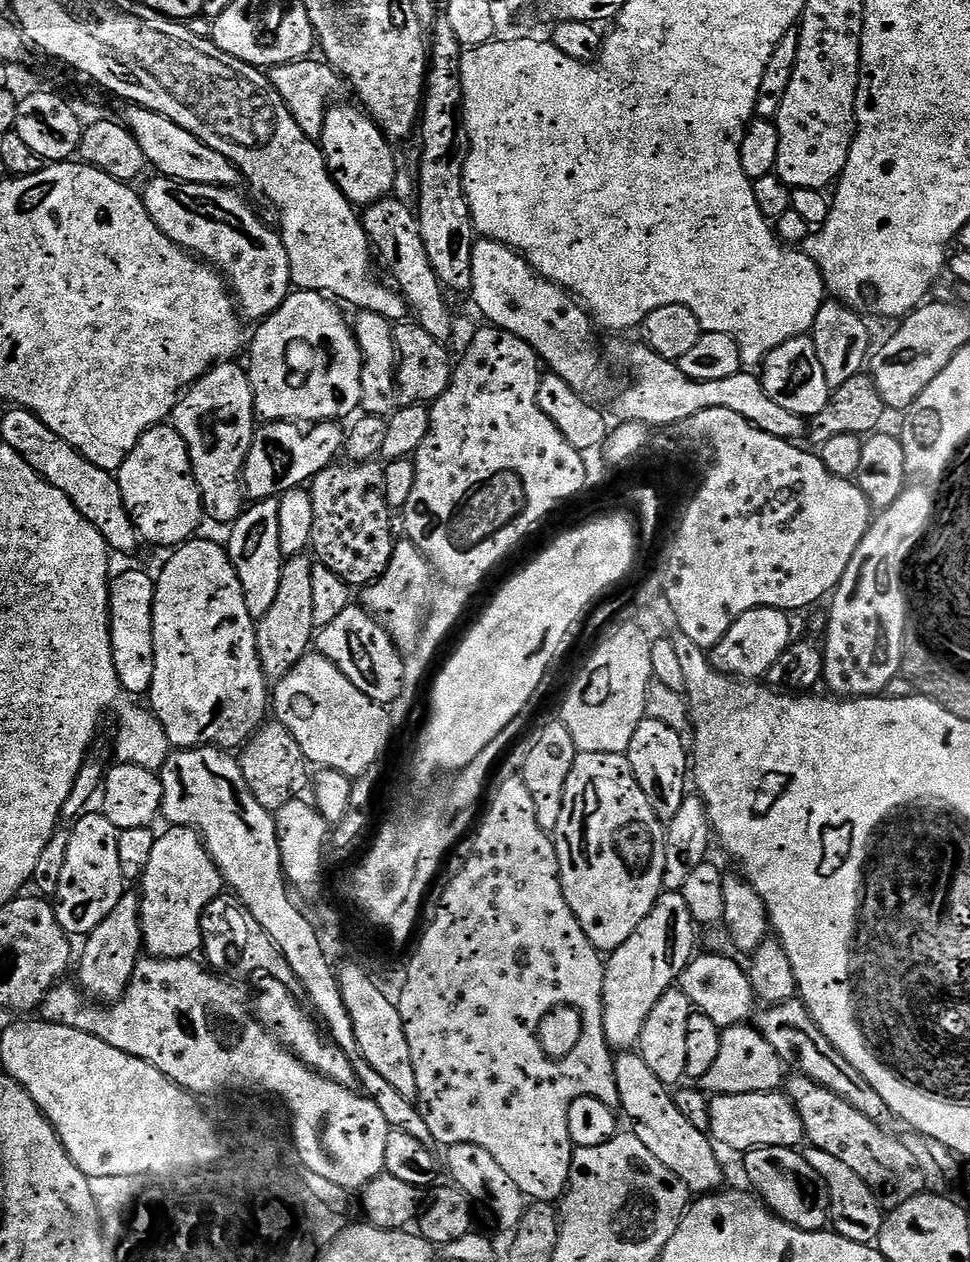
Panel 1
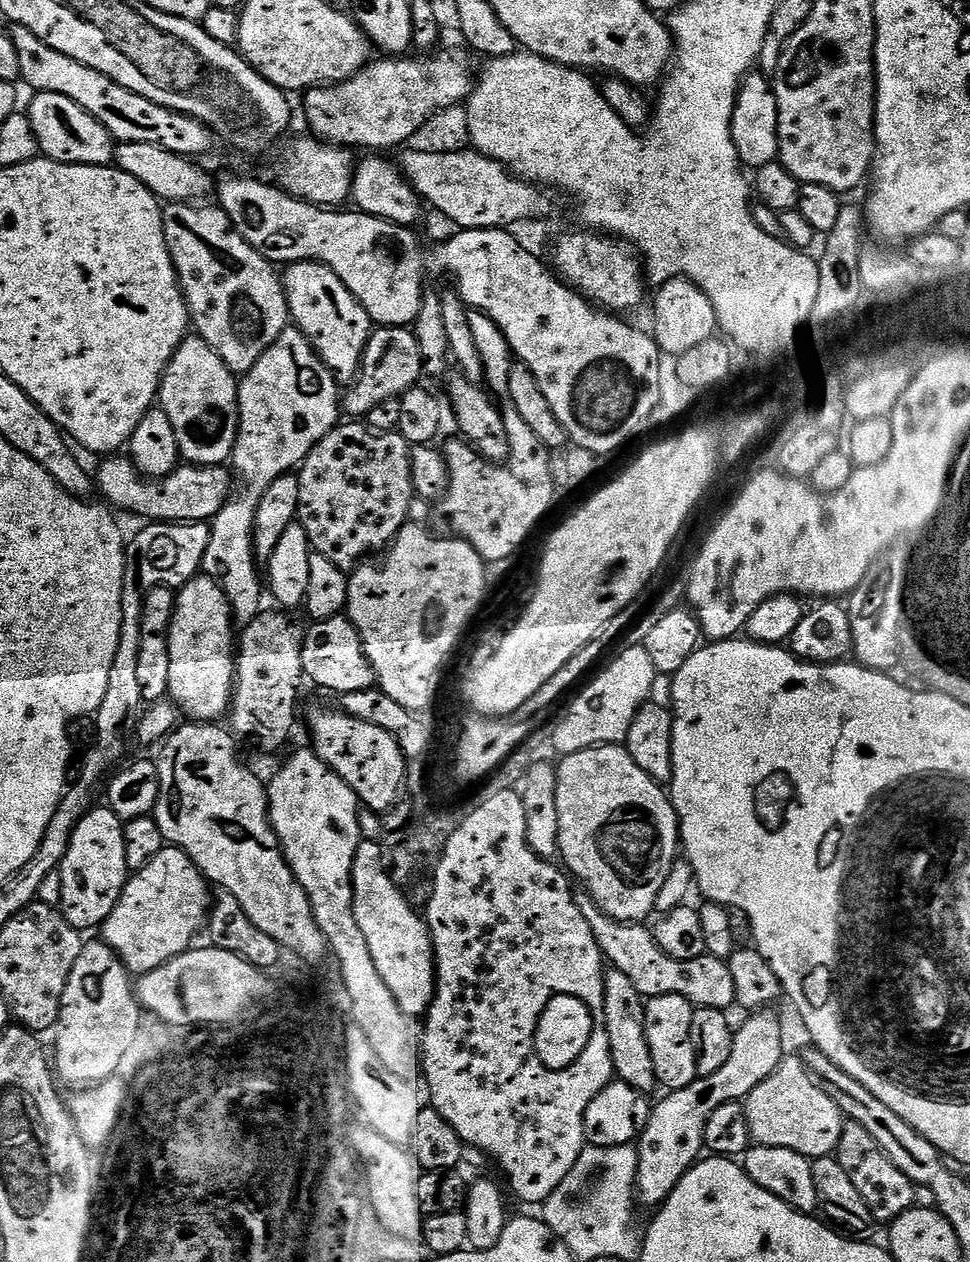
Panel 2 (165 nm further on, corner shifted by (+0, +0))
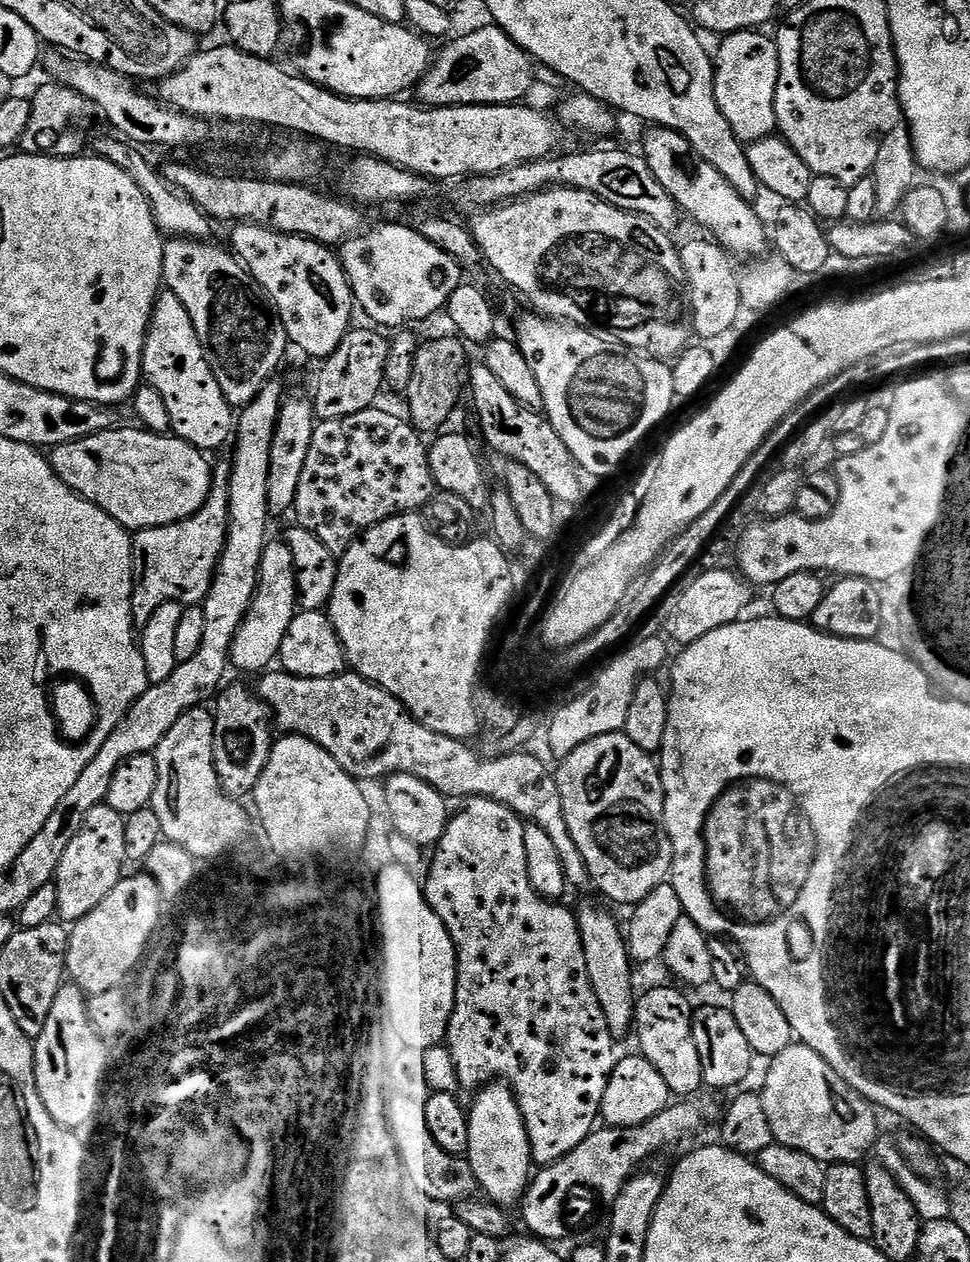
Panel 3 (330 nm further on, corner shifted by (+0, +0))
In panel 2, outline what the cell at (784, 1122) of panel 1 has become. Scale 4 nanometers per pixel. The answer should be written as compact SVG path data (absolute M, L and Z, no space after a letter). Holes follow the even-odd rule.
M796 1054L785 1055L774 1074L749 1094L744 1109L756 1144L794 1150L809 1158L833 1155L846 1123L844 1111L820 1088Z

